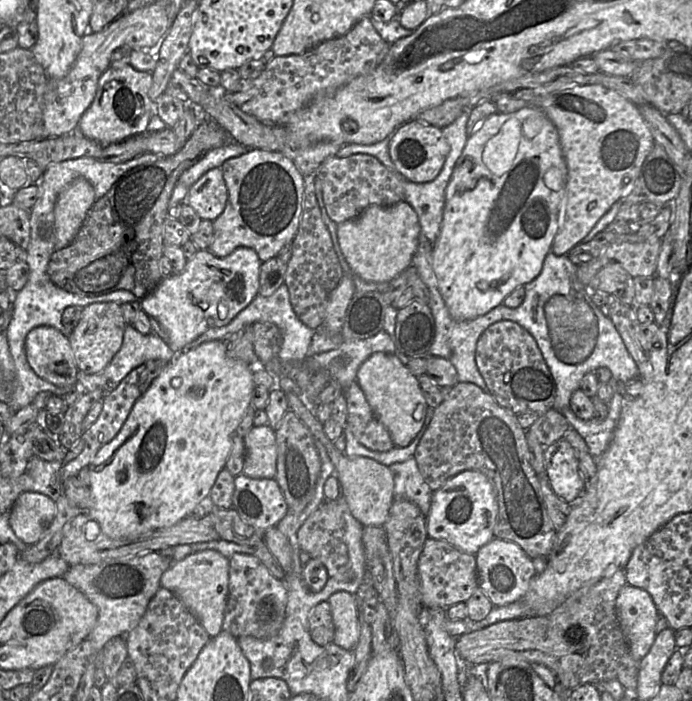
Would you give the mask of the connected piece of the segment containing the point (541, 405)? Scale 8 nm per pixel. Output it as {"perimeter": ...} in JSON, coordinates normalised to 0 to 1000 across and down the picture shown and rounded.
{"perimeter":[[[724,456],[708,464],[694,479],[686,515],[705,558],[715,572],[743,591],[788,591],[799,582],[803,565],[801,539],[769,478],[750,462]]]}

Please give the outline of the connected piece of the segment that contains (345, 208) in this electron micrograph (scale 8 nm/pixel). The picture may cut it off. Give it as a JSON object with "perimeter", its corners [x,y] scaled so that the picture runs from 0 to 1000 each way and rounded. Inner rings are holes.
{"perimeter":[[[527,218],[500,225],[475,224],[462,237],[458,254],[473,304],[486,320],[516,310],[536,292],[565,294],[585,285],[579,252],[561,243],[543,224]]]}

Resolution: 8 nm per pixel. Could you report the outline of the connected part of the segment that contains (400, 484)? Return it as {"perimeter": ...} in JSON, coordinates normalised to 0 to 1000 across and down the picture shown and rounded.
{"perimeter":[[[600,650],[561,666],[569,682],[569,712],[600,718],[617,738],[629,700],[613,686]]]}

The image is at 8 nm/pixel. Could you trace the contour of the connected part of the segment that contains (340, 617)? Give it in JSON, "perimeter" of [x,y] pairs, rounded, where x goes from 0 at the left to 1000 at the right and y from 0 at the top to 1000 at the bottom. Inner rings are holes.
{"perimeter":[[[488,843],[473,857],[484,893],[481,917],[510,930],[520,909],[519,872],[513,852],[500,843]]]}

